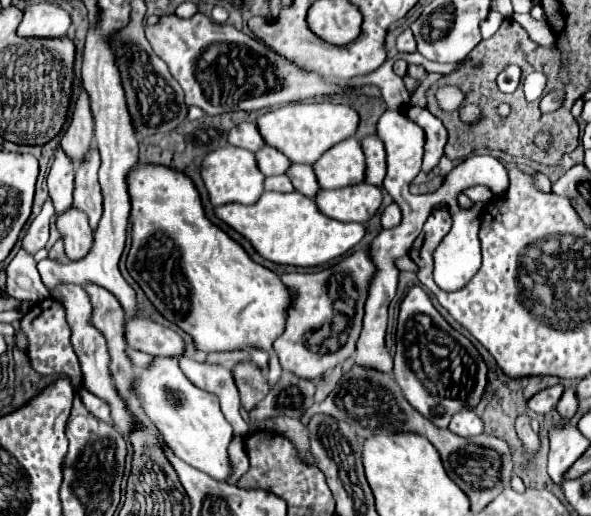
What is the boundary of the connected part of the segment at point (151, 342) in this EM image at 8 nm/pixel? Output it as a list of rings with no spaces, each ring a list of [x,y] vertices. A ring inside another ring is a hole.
[[[133,318],[133,322],[127,320],[125,338],[131,348],[151,356],[165,358],[185,356],[185,340],[175,330],[155,324],[149,318]]]

